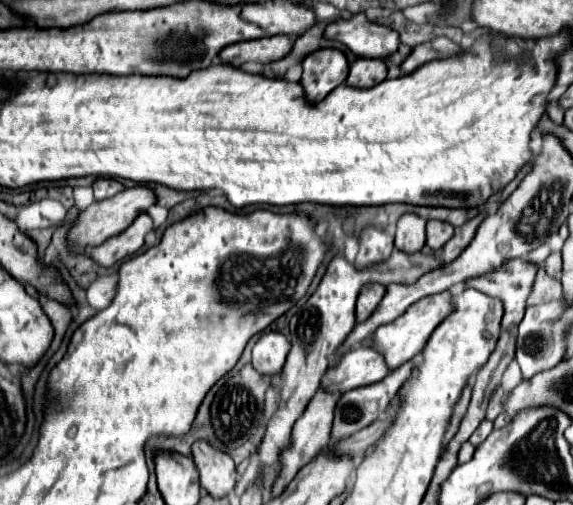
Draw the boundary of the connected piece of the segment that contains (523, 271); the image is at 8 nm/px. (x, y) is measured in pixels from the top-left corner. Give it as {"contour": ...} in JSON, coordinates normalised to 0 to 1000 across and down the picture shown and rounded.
{"contour":[[[895,513],[881,517],[871,533],[825,549],[815,556],[815,568],[829,568],[857,588],[871,588],[881,608],[881,624],[874,636],[878,651],[902,648],[916,620],[916,596],[930,572],[934,545],[941,525],[920,517],[920,513]]]}

